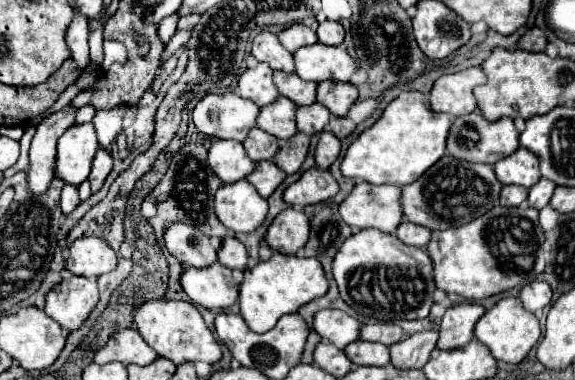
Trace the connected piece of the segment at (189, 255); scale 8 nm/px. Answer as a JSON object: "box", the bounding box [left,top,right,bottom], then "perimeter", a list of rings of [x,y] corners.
{"box":[165,221,217,267],"perimeter":[[[175,221],[165,227],[165,247],[183,267],[209,267],[217,261],[217,241],[199,229]]]}

